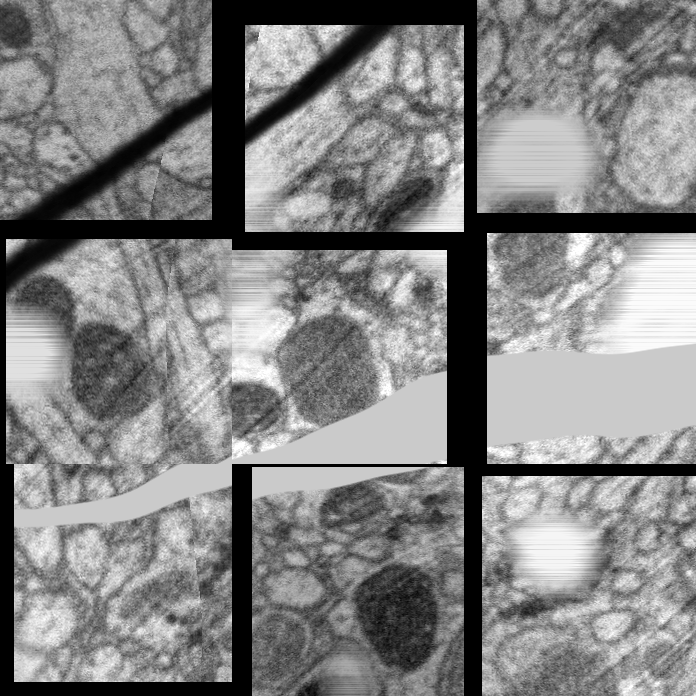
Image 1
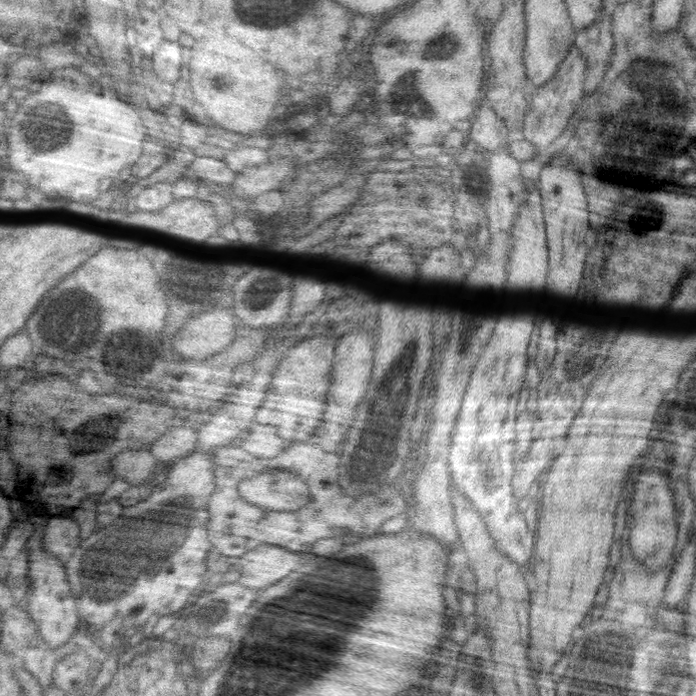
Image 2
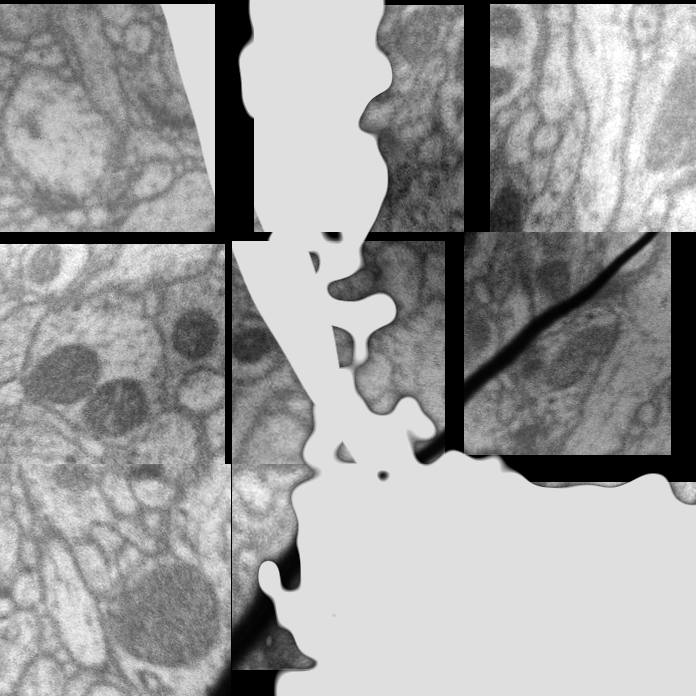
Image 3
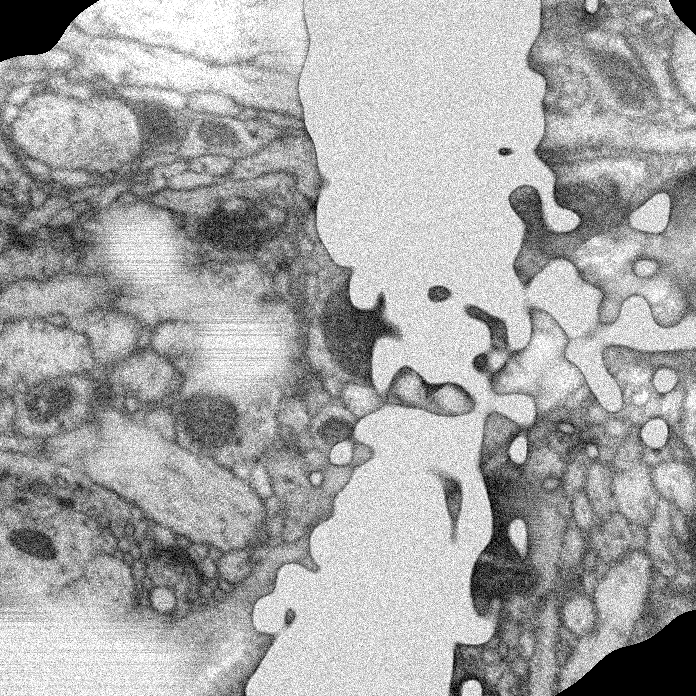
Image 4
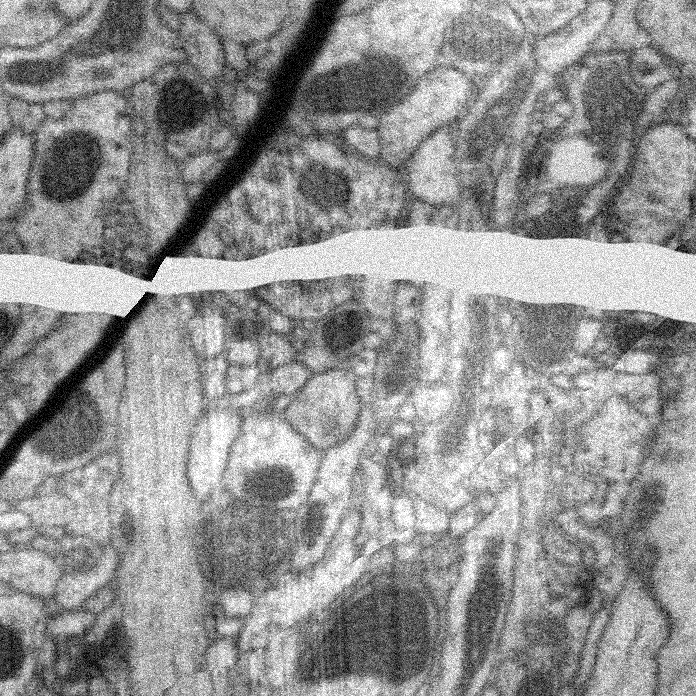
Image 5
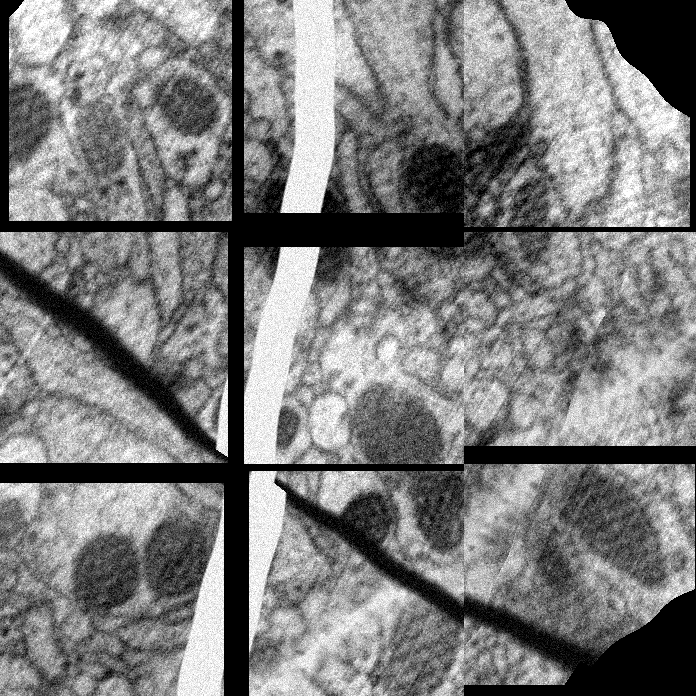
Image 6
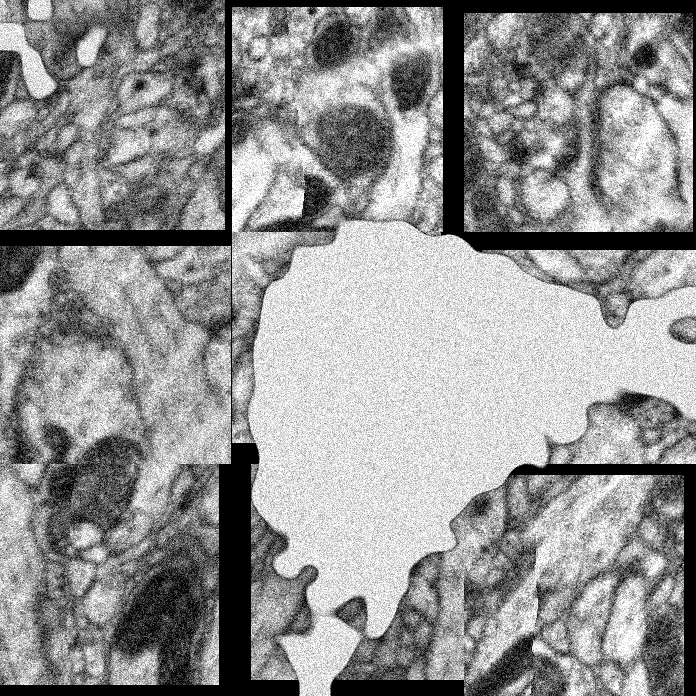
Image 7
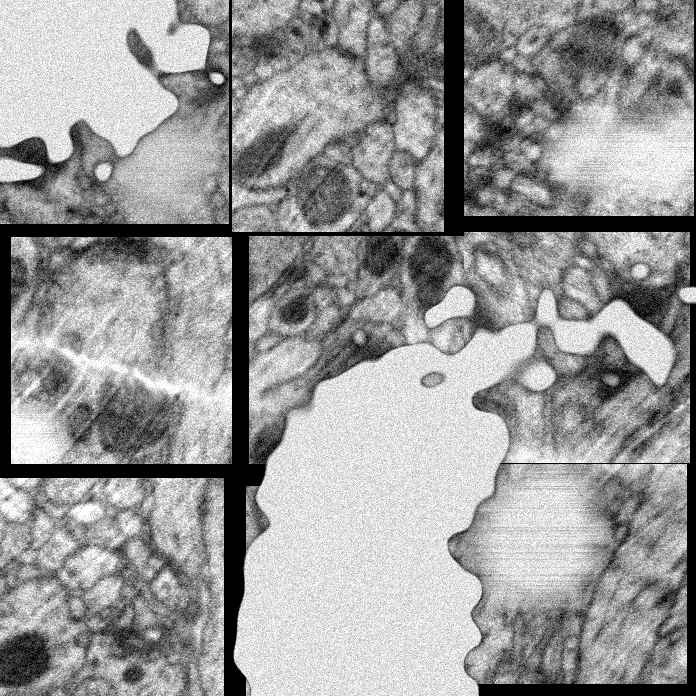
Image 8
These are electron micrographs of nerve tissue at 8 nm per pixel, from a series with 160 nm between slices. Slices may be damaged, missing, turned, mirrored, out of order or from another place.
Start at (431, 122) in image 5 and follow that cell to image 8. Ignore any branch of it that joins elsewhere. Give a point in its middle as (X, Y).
(371, 160)

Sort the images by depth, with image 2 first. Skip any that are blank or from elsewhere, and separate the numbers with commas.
2, 3, 6, 1, 4, 8, 7, 5

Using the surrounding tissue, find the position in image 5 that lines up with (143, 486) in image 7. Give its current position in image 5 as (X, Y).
(318, 552)

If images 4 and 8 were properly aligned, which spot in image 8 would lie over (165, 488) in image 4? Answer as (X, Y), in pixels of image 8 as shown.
(278, 123)

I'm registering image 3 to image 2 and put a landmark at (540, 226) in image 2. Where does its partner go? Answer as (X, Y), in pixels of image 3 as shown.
(575, 222)

